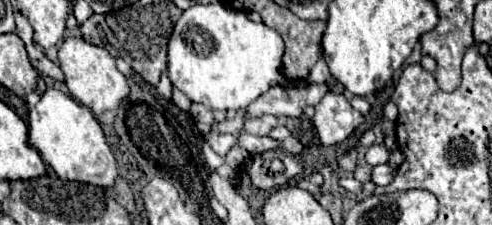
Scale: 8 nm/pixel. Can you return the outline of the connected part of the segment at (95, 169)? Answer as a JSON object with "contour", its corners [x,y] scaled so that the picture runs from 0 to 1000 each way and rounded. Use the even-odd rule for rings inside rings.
{"contour":[[[100,387],[83,422],[79,458],[59,493],[59,636],[128,804],[169,804],[201,831],[226,831],[238,787],[234,698],[217,644],[205,547],[193,529],[185,484],[152,458],[152,440],[108,387]]]}

